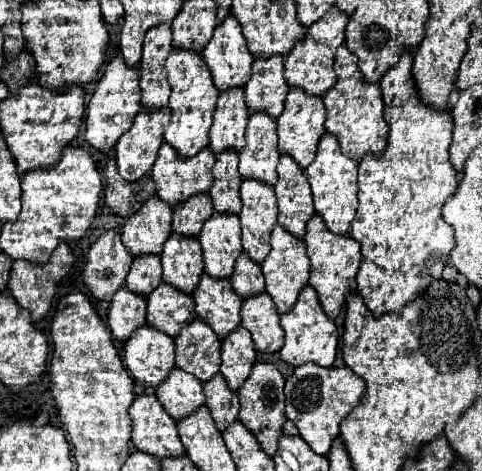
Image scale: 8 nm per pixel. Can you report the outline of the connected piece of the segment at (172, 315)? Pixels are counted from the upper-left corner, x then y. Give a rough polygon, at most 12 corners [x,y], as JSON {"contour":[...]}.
{"contour":[[162,282],[146,320],[168,336],[196,318],[190,294]]}

